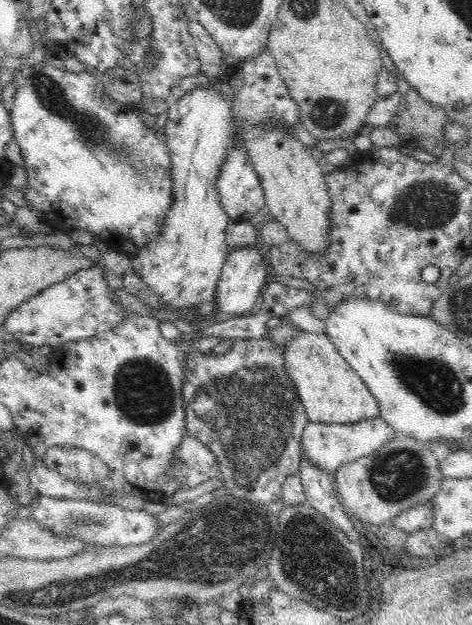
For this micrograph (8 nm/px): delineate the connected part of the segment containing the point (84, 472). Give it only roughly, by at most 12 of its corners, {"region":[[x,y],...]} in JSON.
{"region":[[55,445],[42,462],[79,483],[107,479],[111,469],[87,449]]}

